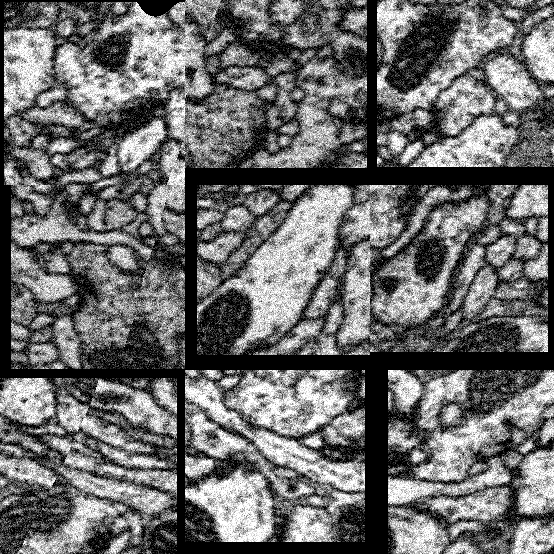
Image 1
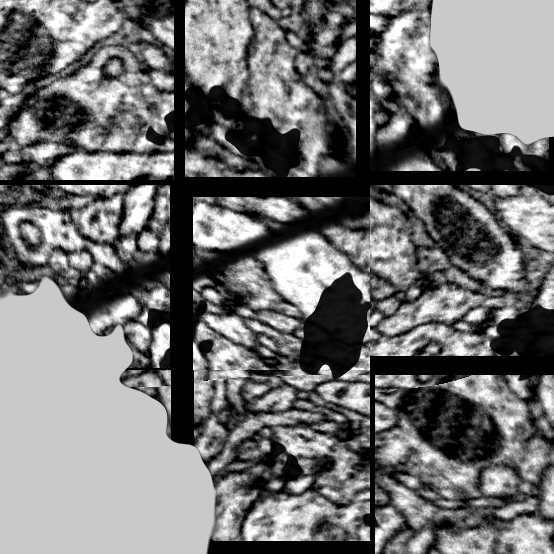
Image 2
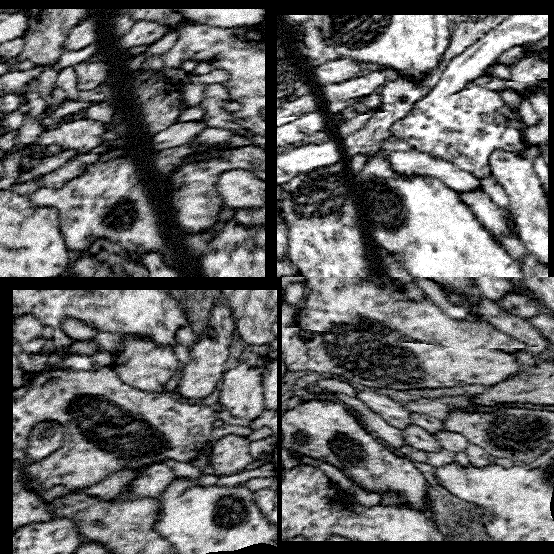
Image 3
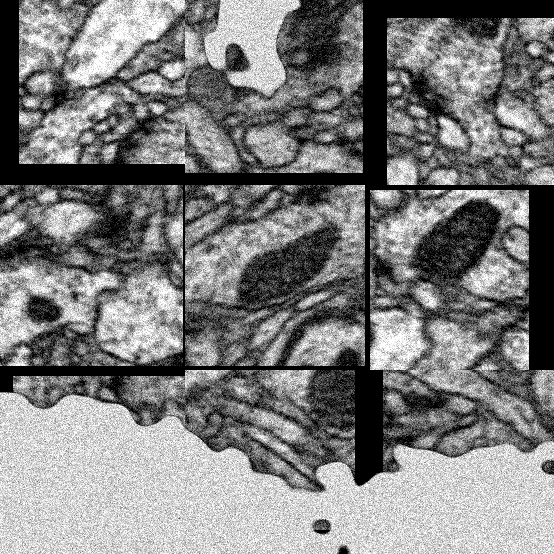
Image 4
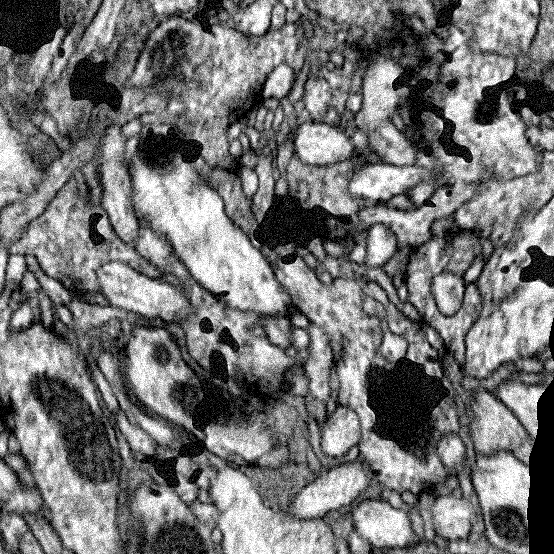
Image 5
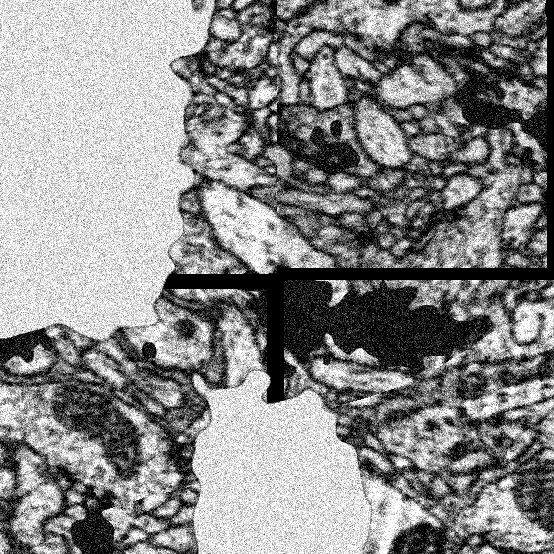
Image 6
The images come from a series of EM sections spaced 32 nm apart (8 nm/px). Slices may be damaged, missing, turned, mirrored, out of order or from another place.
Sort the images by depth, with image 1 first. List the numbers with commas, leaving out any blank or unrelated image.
1, 3, 4, 5, 6, 2

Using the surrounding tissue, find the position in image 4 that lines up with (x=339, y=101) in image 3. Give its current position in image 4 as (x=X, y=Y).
(x=241, y=422)

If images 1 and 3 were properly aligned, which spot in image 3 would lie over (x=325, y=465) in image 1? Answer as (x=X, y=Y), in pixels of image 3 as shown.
(x=502, y=43)

